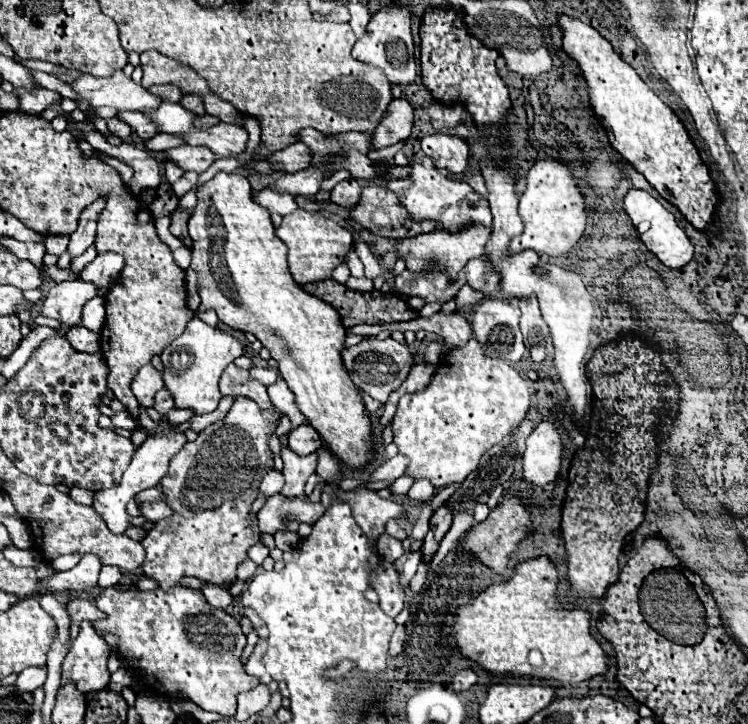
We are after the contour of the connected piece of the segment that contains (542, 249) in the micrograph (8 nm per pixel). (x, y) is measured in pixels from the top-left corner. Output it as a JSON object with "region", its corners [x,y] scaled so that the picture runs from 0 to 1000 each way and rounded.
{"region":[[[723,218],[705,240],[705,262],[697,268],[694,296],[702,307],[702,320],[683,331],[680,348],[715,345],[721,354],[750,354],[758,351],[779,326],[785,312],[782,273],[766,246],[766,238],[742,218]]]}

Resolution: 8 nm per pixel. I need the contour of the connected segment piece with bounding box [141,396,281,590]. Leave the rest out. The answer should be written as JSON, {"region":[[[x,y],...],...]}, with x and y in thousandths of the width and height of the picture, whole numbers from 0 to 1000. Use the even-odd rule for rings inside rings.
{"region":[[[317,547],[306,572],[266,597],[261,610],[250,610],[245,622],[229,635],[223,655],[215,660],[215,680],[231,710],[205,724],[189,754],[197,771],[189,790],[205,798],[218,815],[239,807],[242,798],[258,796],[282,807],[311,807],[317,801],[317,782],[330,773],[330,760],[346,749],[349,738],[344,732],[341,713],[336,710],[336,696],[346,682],[346,669],[352,657],[365,646],[365,624],[357,616],[360,599],[370,591],[365,577],[376,577],[370,566],[349,566],[336,550]]]}

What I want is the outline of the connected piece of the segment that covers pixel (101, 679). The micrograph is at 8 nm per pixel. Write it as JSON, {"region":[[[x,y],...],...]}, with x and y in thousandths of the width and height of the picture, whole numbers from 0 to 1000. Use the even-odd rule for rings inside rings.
{"region":[[[108,859],[106,878],[98,884],[95,898],[84,912],[82,942],[100,942],[103,953],[111,959],[132,956],[146,945],[143,909],[148,895],[127,873],[122,859]]]}

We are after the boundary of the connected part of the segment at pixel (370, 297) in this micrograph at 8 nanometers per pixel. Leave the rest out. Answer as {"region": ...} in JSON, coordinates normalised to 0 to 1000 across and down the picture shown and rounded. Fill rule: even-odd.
{"region":[[[432,387],[432,390],[418,390],[405,395],[416,409],[424,409],[426,414],[443,420],[453,434],[456,434],[456,445],[461,453],[469,453],[475,448],[520,448],[520,445],[544,445],[557,439],[560,434],[555,428],[549,428],[544,423],[544,417],[533,409],[533,406],[512,406],[512,403],[472,403],[464,395],[448,390],[448,387]]]}

